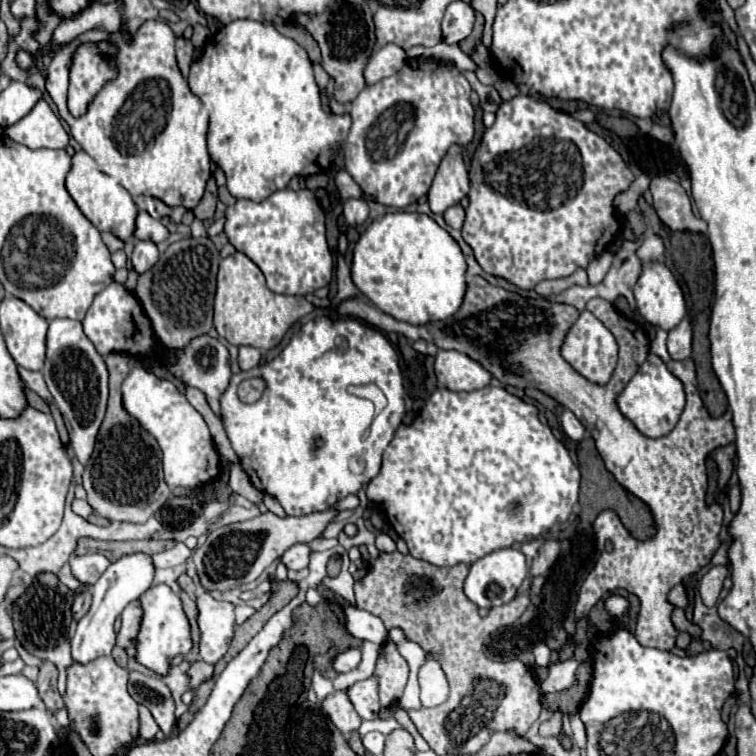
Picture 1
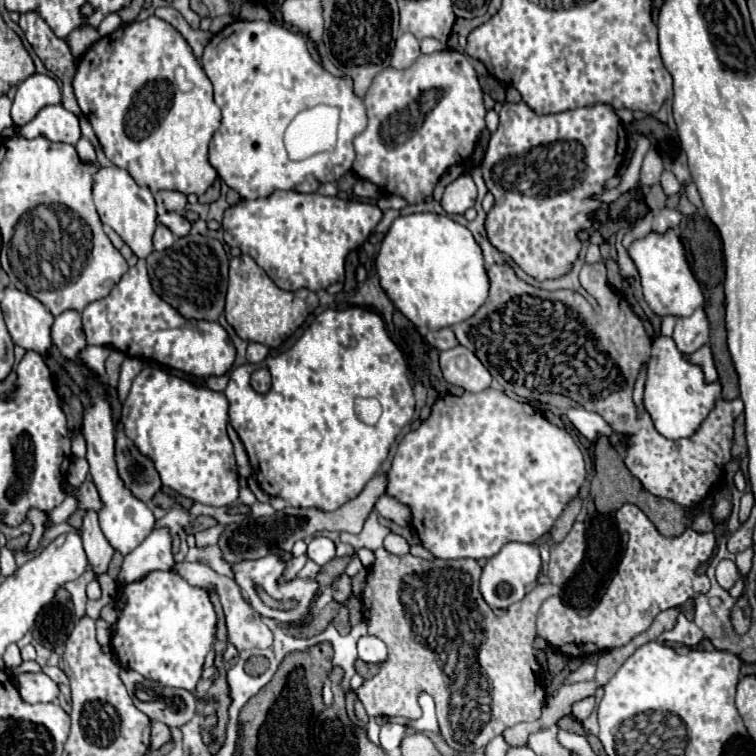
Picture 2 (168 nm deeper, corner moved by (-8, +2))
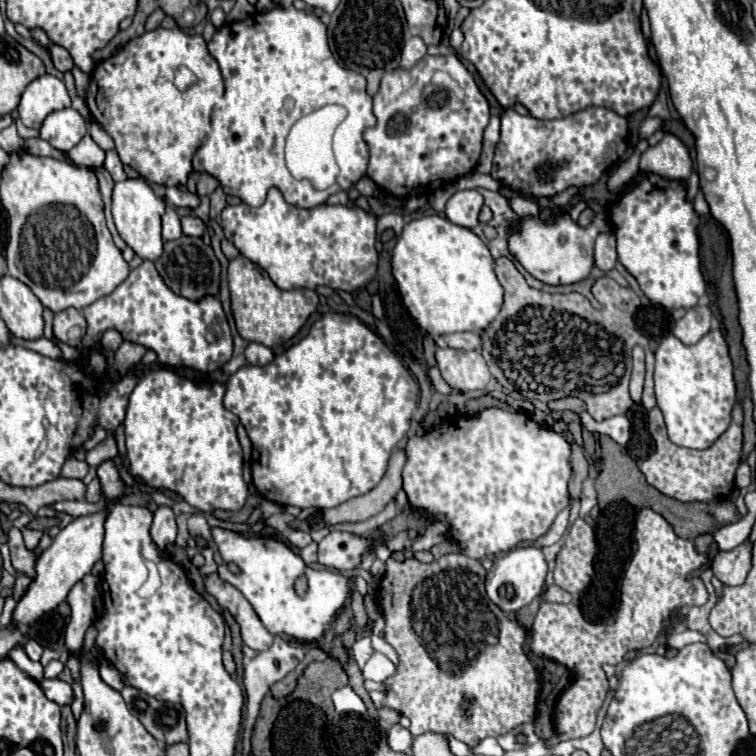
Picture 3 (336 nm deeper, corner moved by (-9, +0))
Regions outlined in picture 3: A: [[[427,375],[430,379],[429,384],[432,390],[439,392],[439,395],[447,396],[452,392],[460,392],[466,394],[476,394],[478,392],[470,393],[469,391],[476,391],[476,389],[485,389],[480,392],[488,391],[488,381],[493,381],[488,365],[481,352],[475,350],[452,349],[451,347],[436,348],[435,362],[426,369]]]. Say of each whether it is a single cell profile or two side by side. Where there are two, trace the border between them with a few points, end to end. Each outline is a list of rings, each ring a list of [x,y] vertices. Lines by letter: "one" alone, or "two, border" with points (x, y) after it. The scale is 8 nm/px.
A: two, border (434, 364), (441, 377), (454, 390)

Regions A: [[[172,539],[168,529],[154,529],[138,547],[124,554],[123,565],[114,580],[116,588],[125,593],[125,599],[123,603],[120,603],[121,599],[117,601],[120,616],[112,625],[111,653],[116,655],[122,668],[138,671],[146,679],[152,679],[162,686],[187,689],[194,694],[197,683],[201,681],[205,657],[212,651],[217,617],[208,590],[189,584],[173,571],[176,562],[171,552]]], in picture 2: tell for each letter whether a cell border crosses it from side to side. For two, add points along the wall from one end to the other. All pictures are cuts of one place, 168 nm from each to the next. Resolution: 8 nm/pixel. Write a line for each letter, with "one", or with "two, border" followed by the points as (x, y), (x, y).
A: two, border (172, 571), (155, 570), (141, 580), (127, 584), (121, 589)

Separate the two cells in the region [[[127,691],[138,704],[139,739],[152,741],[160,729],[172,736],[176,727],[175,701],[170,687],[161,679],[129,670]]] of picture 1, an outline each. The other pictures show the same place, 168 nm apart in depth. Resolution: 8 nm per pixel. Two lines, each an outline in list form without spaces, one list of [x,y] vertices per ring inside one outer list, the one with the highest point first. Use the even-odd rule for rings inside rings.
[[[129,670],[127,691],[137,704],[149,708],[164,735],[173,735],[178,721],[175,717],[175,701],[170,687],[163,680]]]
[[[138,704],[138,712],[140,717],[139,739],[143,741],[154,740],[160,729],[157,726],[157,722],[153,719],[149,708],[144,706],[144,704]]]

